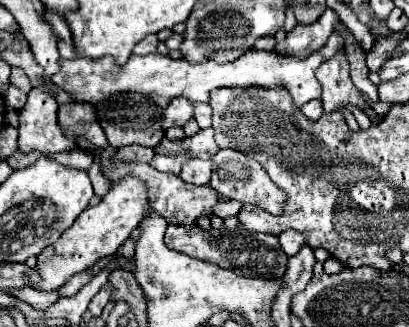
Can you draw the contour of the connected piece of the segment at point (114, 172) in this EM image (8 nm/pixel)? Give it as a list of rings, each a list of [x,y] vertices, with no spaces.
[[[112,147],[110,149],[100,149],[98,151],[102,155],[102,173],[110,179],[110,181],[116,181],[128,173],[136,173],[142,181],[148,183],[150,187],[150,193],[148,193],[148,199],[150,199],[150,205],[152,209],[164,217],[168,223],[174,223],[174,225],[182,225],[186,227],[188,231],[192,227],[196,227],[196,221],[200,217],[212,217],[212,207],[220,201],[220,195],[210,187],[210,185],[202,185],[202,187],[196,187],[196,185],[190,185],[186,181],[182,181],[178,175],[172,175],[172,173],[162,173],[162,171],[156,171],[154,167],[146,165],[146,163],[118,163],[118,165],[112,165],[108,159],[116,153]]]

